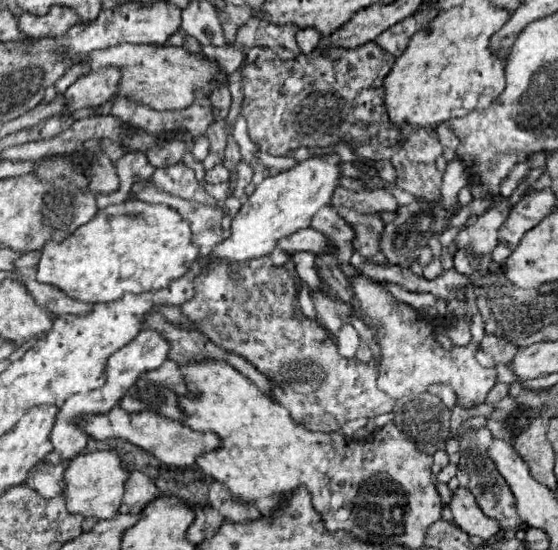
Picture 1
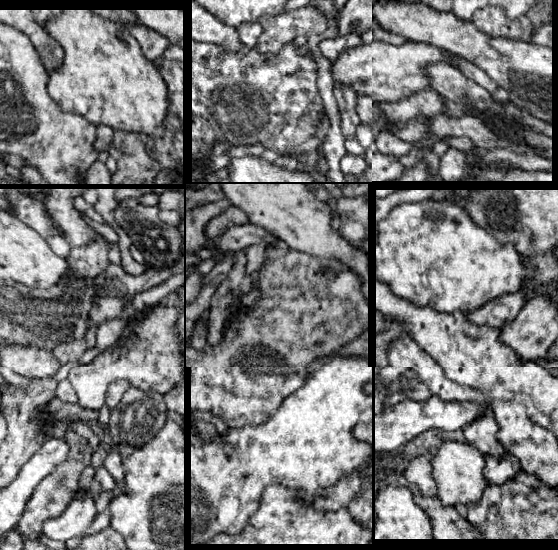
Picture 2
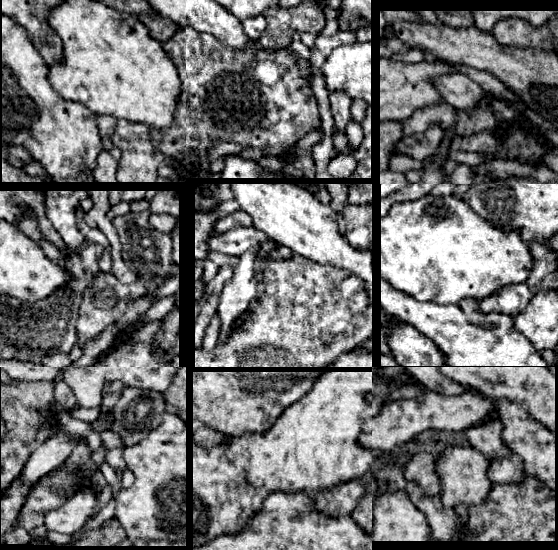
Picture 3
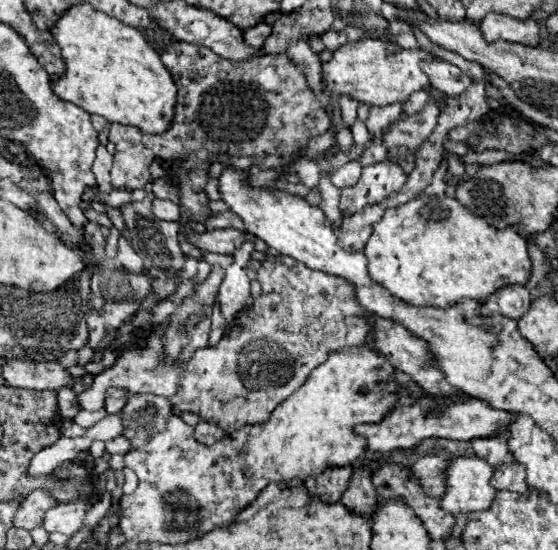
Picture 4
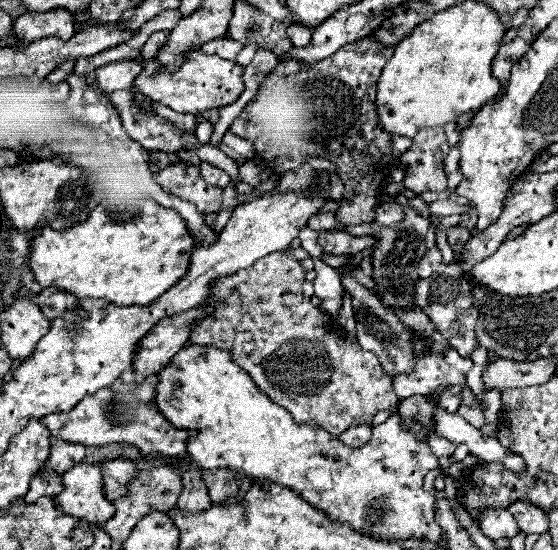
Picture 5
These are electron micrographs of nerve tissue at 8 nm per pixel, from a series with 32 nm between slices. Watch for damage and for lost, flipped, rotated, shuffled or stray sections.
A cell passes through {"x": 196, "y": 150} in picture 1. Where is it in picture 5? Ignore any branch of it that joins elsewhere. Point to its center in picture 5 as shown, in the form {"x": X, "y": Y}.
{"x": 203, "y": 130}

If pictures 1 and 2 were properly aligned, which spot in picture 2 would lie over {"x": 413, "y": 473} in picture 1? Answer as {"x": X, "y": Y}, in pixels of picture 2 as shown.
{"x": 142, "y": 480}

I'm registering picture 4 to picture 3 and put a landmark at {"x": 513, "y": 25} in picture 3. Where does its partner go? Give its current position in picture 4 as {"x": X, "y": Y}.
{"x": 501, "y": 20}

